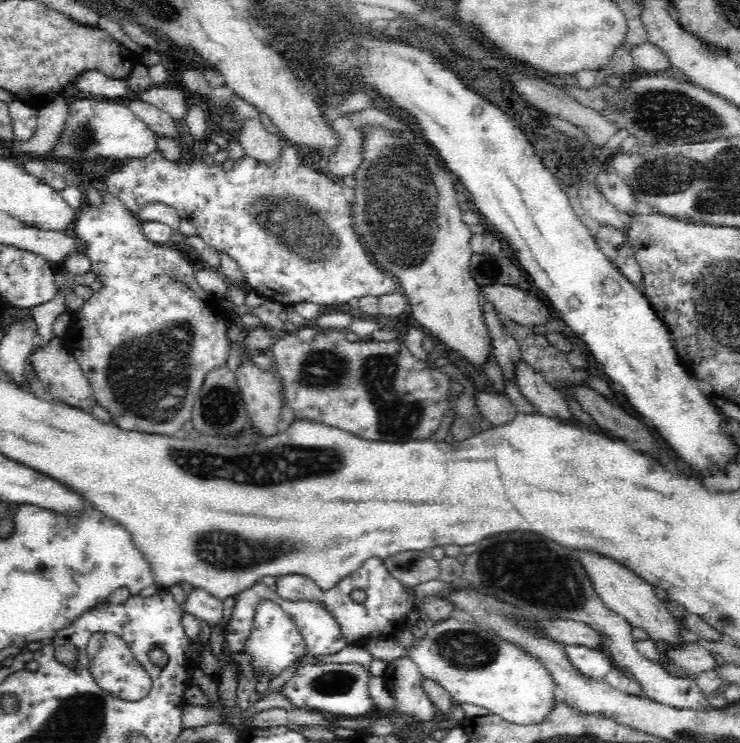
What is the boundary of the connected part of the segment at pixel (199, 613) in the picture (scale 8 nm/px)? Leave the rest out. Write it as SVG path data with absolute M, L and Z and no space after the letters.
M194 587L192 592L187 594L183 607L196 618L205 620L210 628L222 621L224 610L222 600L202 588Z

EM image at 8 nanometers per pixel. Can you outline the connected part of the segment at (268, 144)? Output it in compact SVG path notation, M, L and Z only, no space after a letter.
M259 119L248 120L238 136L240 146L259 163L274 163L281 156L281 137L266 131Z

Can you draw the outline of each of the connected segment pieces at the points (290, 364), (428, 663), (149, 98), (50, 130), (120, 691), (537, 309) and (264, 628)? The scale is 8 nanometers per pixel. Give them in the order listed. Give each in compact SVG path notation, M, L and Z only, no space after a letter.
M325 330L326 333L318 333L314 340L312 341L302 341L300 337L294 336L294 338L280 338L278 342L273 342L270 344L270 349L268 351L270 357L273 360L273 370L276 372L278 379L281 382L281 392L283 393L283 402L288 404L288 408L294 410L296 414L295 418L298 420L312 420L312 422L318 422L322 424L327 424L328 426L334 428L340 428L340 430L348 430L352 432L354 436L358 438L364 438L364 440L382 440L382 442L406 442L406 440L428 440L434 436L434 433L438 428L440 428L440 423L442 422L442 417L444 413L449 409L454 410L454 421L450 426L450 431L454 436L455 441L466 440L471 436L474 436L482 431L492 428L491 424L484 420L477 409L477 404L472 397L464 392L458 395L456 400L450 400L449 398L449 379L448 375L443 374L439 371L440 368L429 368L426 360L416 359L404 343L400 341L348 341L345 337L346 331L343 330Z
M450 617L443 621L430 624L426 634L412 641L397 641L394 636L378 635L363 637L355 643L372 654L374 660L392 662L396 658L408 656L413 660L424 678L435 680L450 693L451 698L460 705L472 704L490 711L490 714L500 716L504 722L516 725L538 725L542 723L555 708L557 683L552 673L545 667L544 661L538 660L532 653L526 652L521 645L502 639L490 627L484 627L473 622L460 622Z
M152 88L146 92L140 91L138 100L143 103L151 104L165 112L170 118L177 122L184 119L184 114L189 110L190 95L184 94L180 88Z
M60 94L45 107L39 109L34 136L25 141L12 138L10 152L16 152L17 155L3 156L21 159L22 156L32 156L34 158L34 156L45 155L55 145L66 122L68 116L67 103L66 99Z
M94 632L87 644L87 655L90 674L106 694L134 703L150 692L152 679L150 679L148 671L135 660L126 642L114 633Z
M493 284L480 287L480 300L492 305L496 313L504 314L521 325L546 326L550 318L548 306L517 286Z
M266 600L257 607L251 633L243 637L243 644L239 648L242 648L242 654L248 654L252 658L254 674L268 672L270 676L280 676L286 668L298 664L298 660L302 660L309 651L305 637L301 635L294 621L280 605L271 600Z

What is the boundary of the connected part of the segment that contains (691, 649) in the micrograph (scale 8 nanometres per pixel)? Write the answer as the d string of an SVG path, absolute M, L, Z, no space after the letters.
M694 642L683 643L680 647L666 647L659 653L664 653L674 667L682 667L692 674L714 670L717 664L710 651Z

